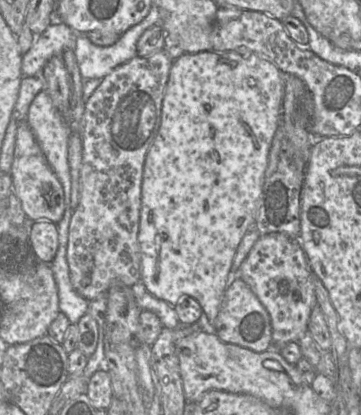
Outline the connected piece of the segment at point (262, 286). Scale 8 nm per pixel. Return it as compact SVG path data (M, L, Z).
M279 232L260 235L237 271L237 277L250 287L270 316L275 348L298 341L308 330L311 311L318 304L312 273L299 239Z

